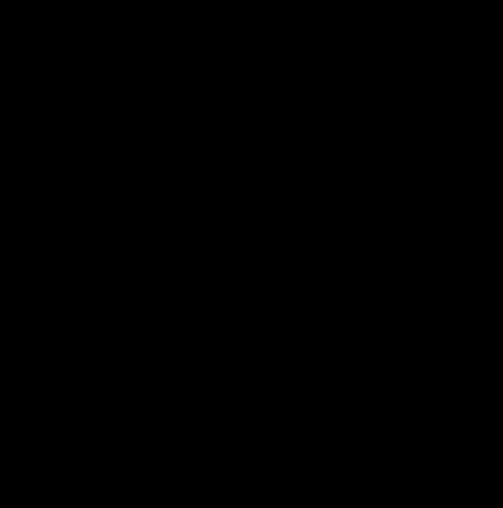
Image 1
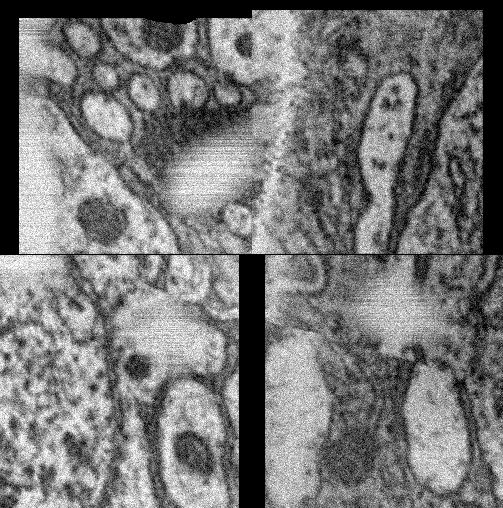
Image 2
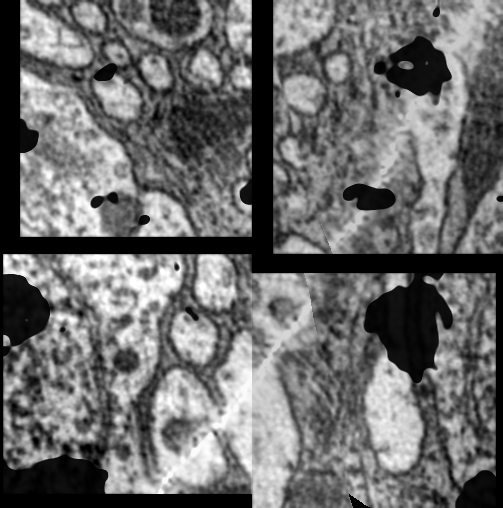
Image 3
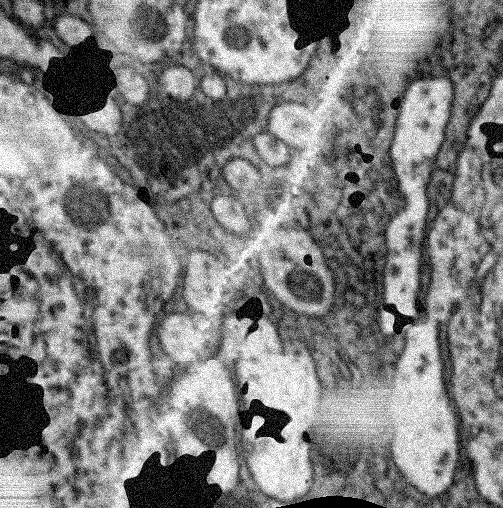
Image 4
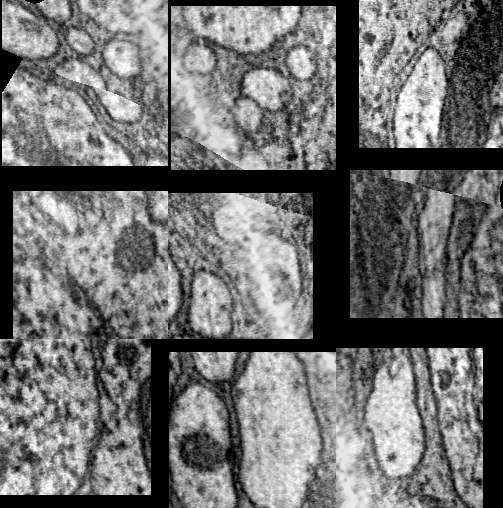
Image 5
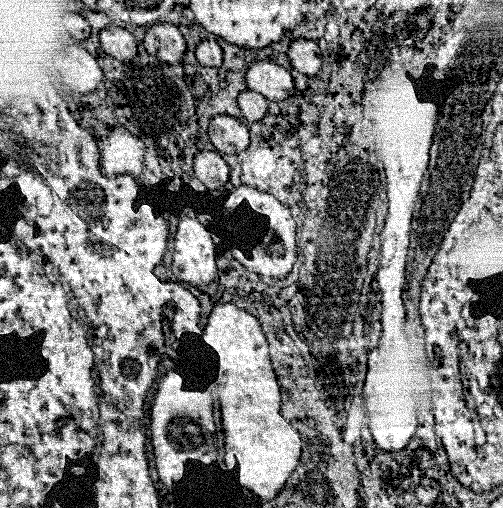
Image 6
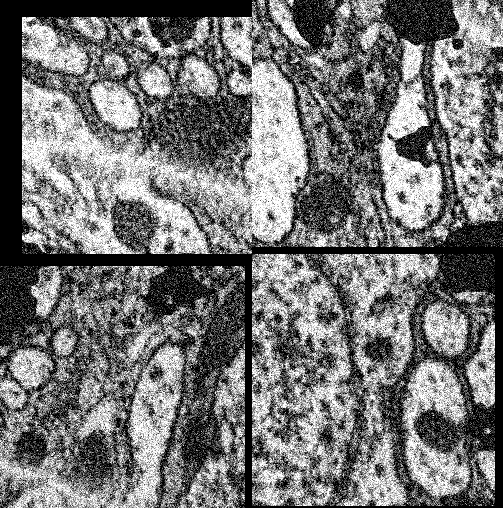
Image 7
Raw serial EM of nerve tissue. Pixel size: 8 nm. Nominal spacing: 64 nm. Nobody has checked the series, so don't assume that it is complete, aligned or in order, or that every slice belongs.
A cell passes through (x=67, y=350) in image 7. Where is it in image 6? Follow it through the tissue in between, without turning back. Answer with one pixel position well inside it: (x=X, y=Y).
(x=305, y=56)

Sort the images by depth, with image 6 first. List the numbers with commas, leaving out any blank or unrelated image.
6, 5, 3, 7, 2, 4

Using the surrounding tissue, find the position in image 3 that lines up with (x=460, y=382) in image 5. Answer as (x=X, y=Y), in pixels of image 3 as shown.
(x=458, y=371)

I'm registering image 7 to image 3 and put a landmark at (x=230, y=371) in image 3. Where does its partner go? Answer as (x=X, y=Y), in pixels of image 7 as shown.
(x=477, y=360)

